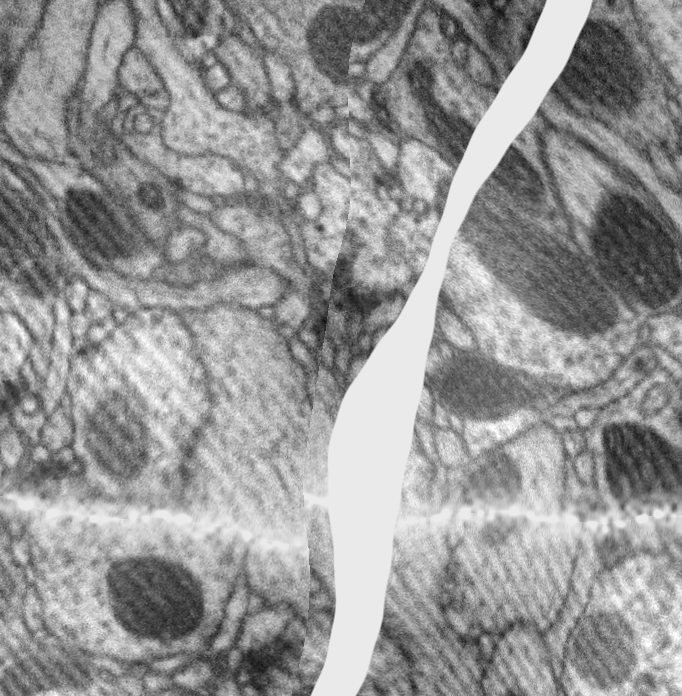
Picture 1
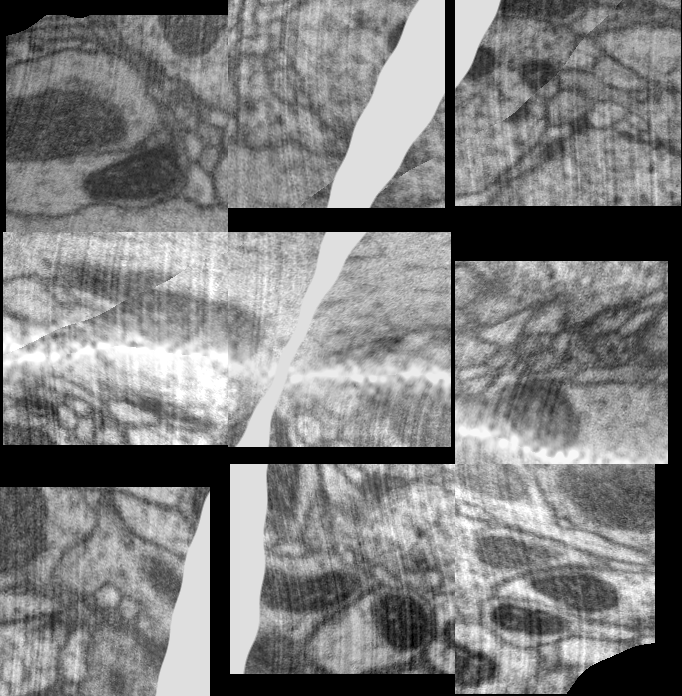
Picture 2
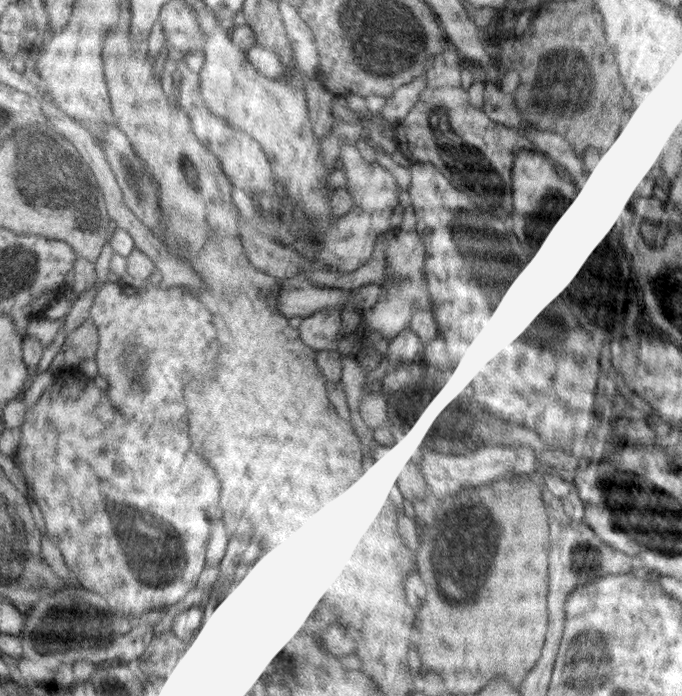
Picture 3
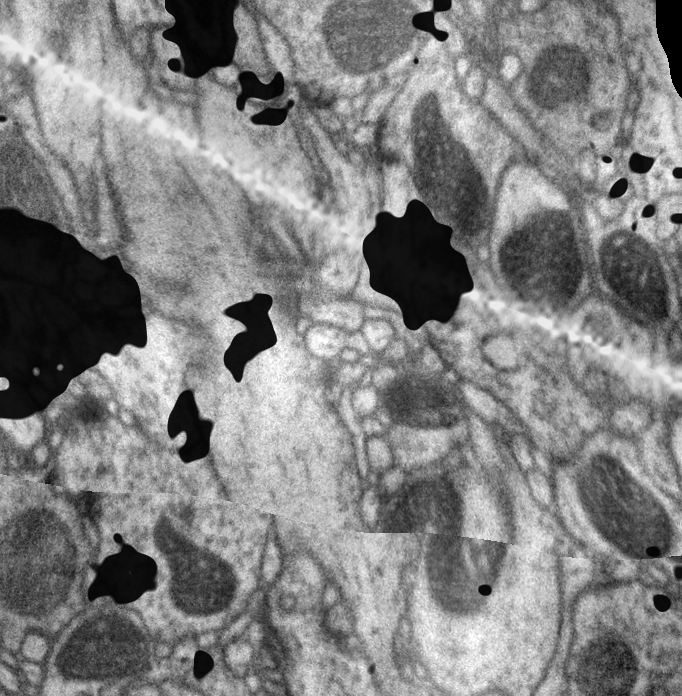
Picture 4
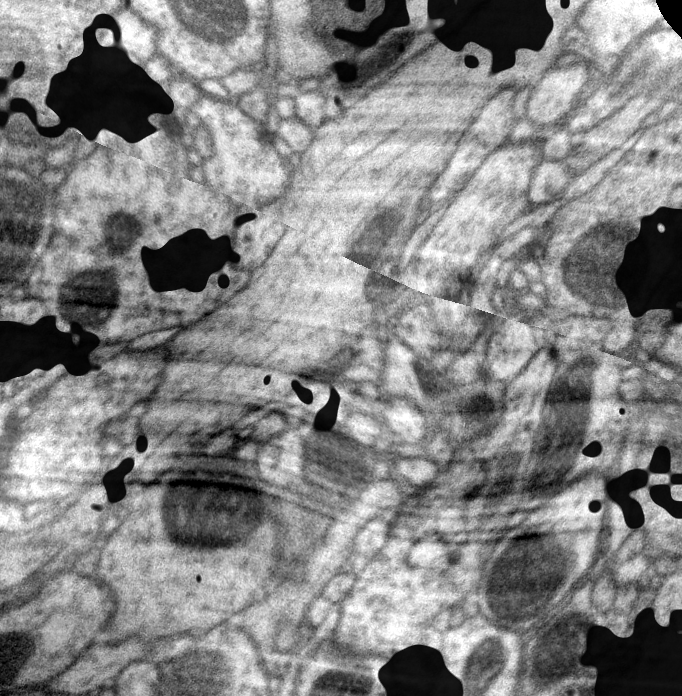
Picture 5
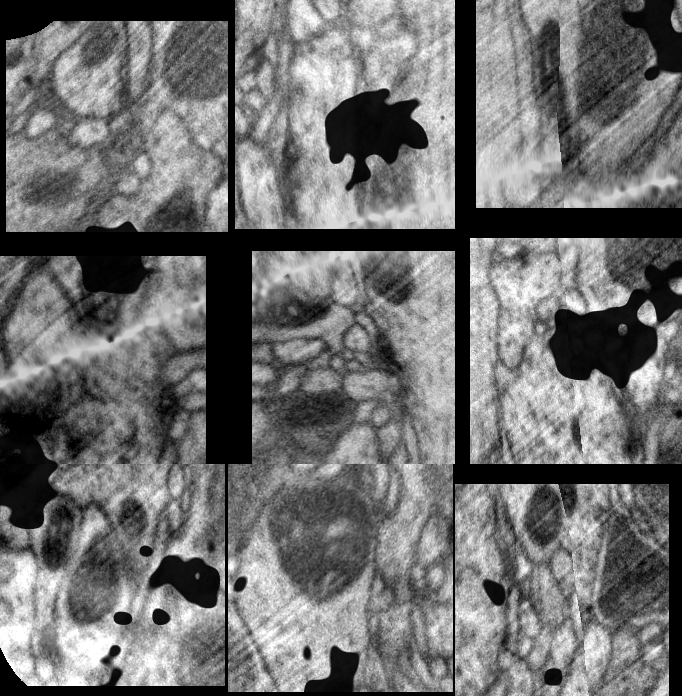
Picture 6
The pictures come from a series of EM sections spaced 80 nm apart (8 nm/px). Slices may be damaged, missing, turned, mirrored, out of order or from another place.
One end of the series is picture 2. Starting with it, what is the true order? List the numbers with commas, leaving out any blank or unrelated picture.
2, 6, 5, 4, 3, 1

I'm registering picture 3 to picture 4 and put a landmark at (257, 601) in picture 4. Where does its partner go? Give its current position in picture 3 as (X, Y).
(203, 567)

